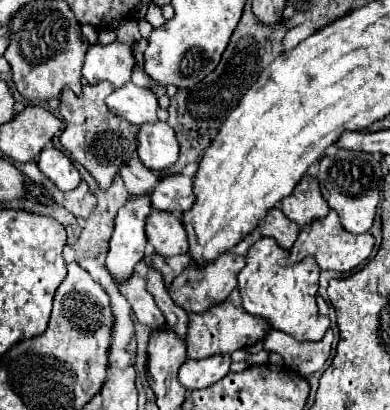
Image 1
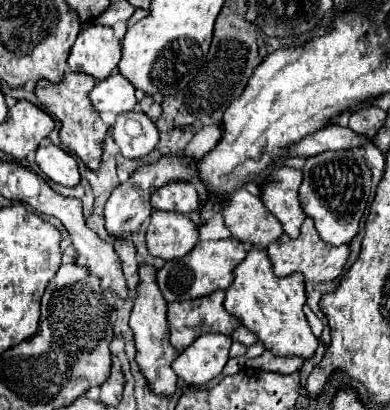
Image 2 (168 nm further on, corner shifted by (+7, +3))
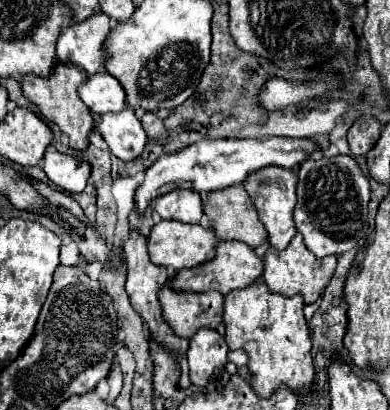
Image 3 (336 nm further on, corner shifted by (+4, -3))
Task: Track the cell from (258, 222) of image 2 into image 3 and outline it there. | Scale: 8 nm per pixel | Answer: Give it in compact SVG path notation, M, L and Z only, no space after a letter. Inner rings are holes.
M242 185L210 191L204 201L204 213L210 217L216 237L222 241L242 241L250 247L266 243L266 231Z

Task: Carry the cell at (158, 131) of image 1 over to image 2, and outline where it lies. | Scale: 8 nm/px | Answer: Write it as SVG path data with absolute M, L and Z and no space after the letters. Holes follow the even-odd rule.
M129 111L119 115L111 131L123 157L127 159L143 159L159 145L157 125L141 111Z

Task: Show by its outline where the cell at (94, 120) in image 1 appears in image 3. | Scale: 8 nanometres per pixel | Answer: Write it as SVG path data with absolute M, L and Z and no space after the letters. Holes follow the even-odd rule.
M56 63L54 71L48 77L24 75L20 79L24 97L40 109L40 115L44 119L56 123L60 127L60 131L68 137L68 145L78 151L88 147L88 135L90 135L90 131L94 131L90 109L80 101L80 97L76 93L76 87L82 85L86 81L86 77L88 75L84 75L84 71L80 71L80 67L72 67L70 63Z

